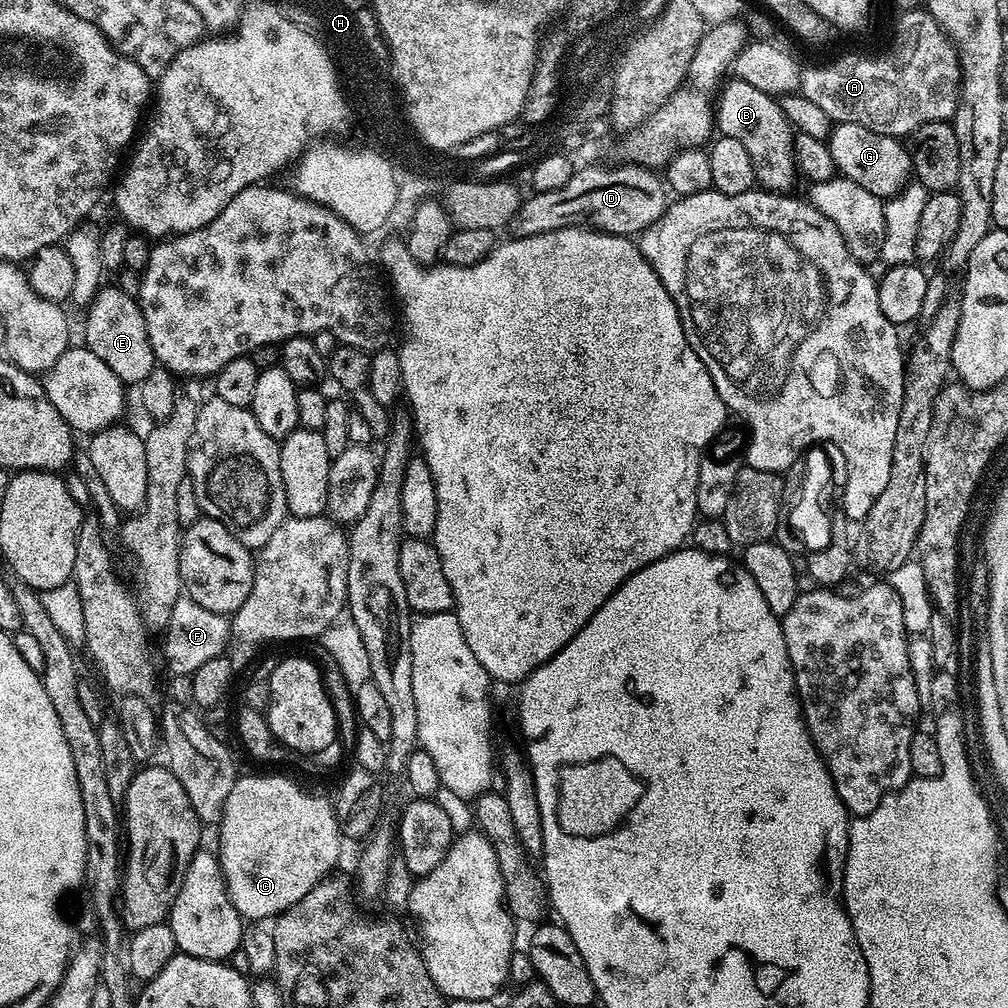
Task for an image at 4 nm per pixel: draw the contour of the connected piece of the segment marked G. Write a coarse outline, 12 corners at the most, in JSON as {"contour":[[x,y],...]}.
{"contour":[[836,124],[828,150],[841,177],[881,198],[912,176],[897,137]]}

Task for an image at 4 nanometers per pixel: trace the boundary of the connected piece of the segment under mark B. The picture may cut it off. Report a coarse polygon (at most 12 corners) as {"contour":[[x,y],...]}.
{"contour":[[729,79],[714,124],[736,138],[755,183],[777,194],[798,176],[794,129],[773,97]]}

